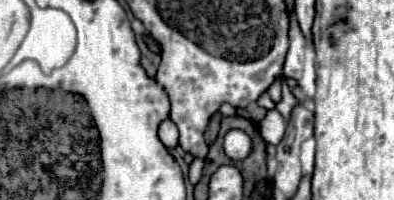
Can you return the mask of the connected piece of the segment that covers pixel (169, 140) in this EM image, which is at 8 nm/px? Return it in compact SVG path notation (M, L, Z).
M166 119L166 121L160 123L158 135L160 135L160 141L162 141L168 149L174 149L174 147L178 145L178 129L176 129L176 125L174 125L170 119Z

